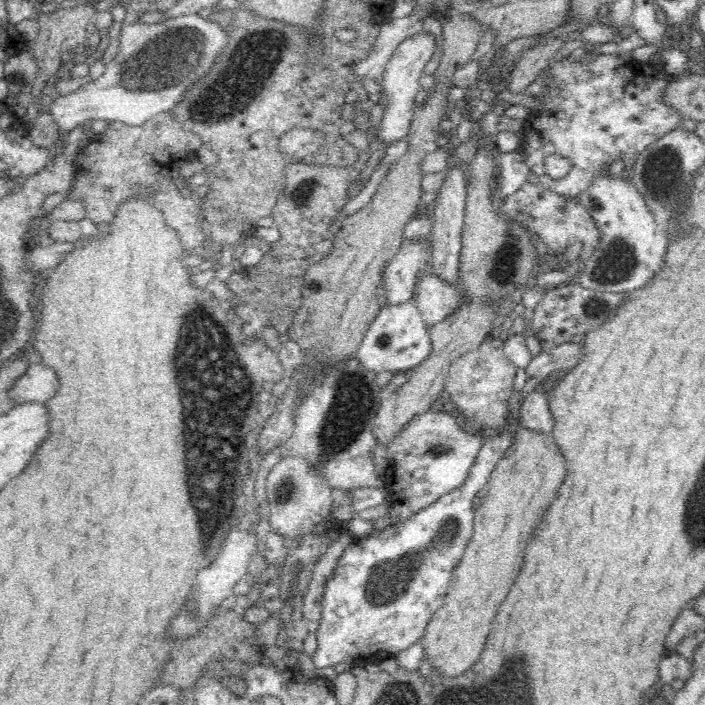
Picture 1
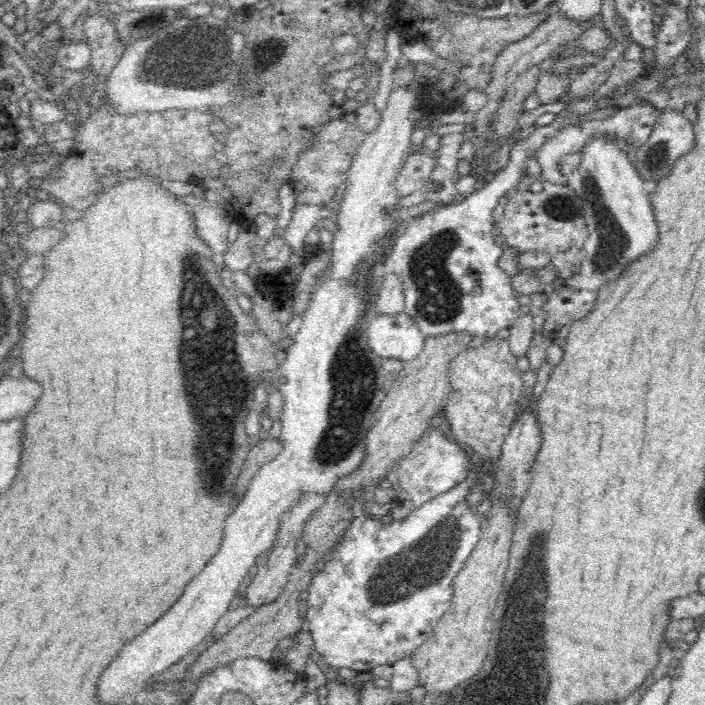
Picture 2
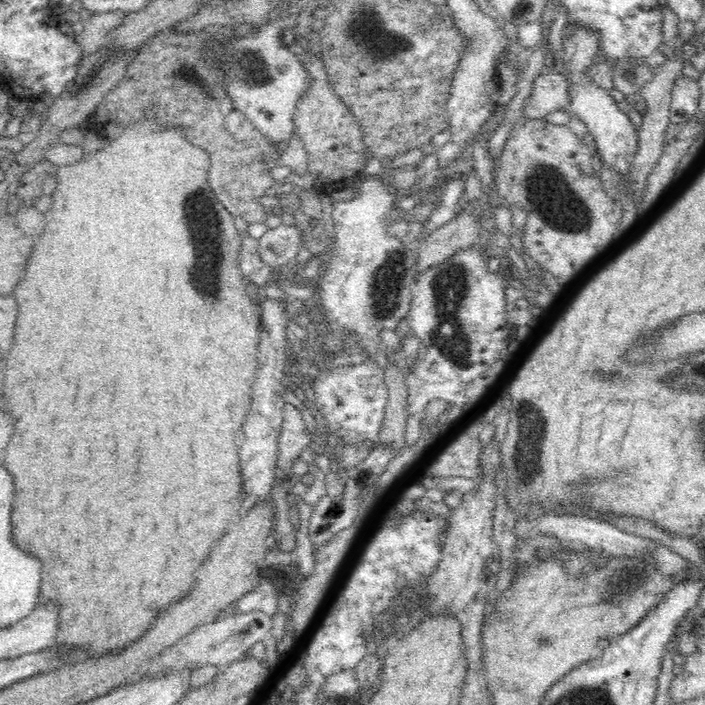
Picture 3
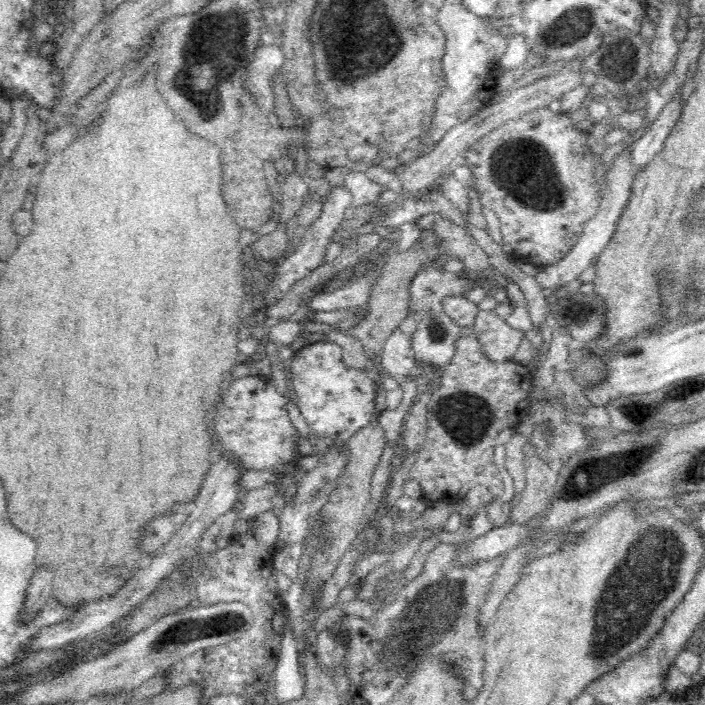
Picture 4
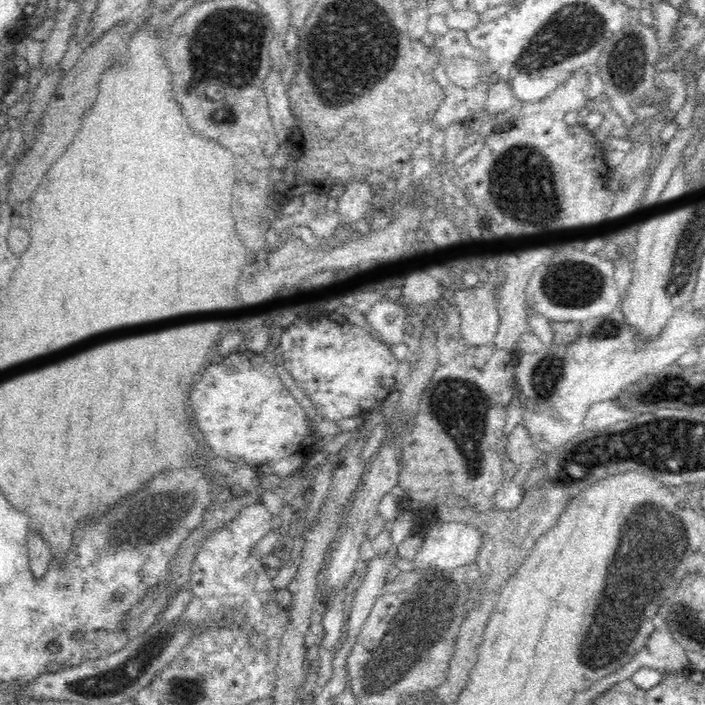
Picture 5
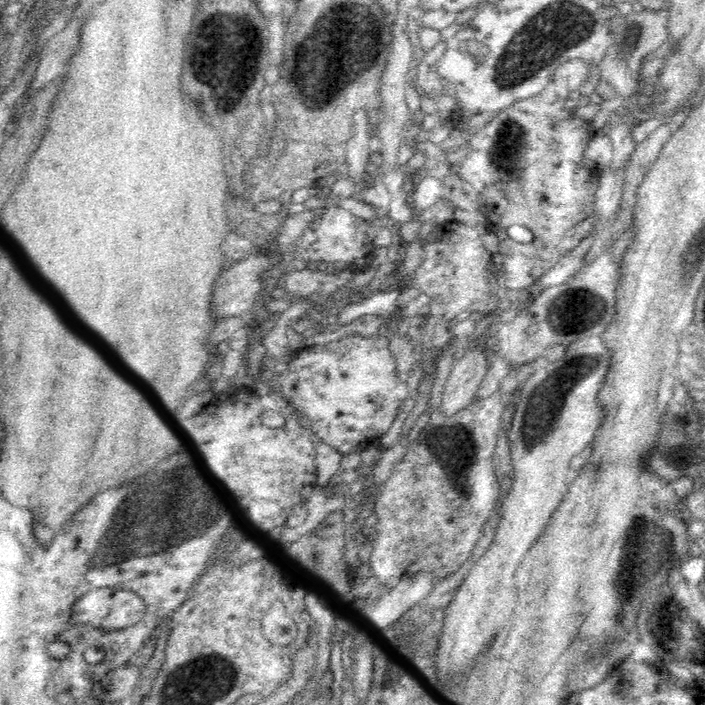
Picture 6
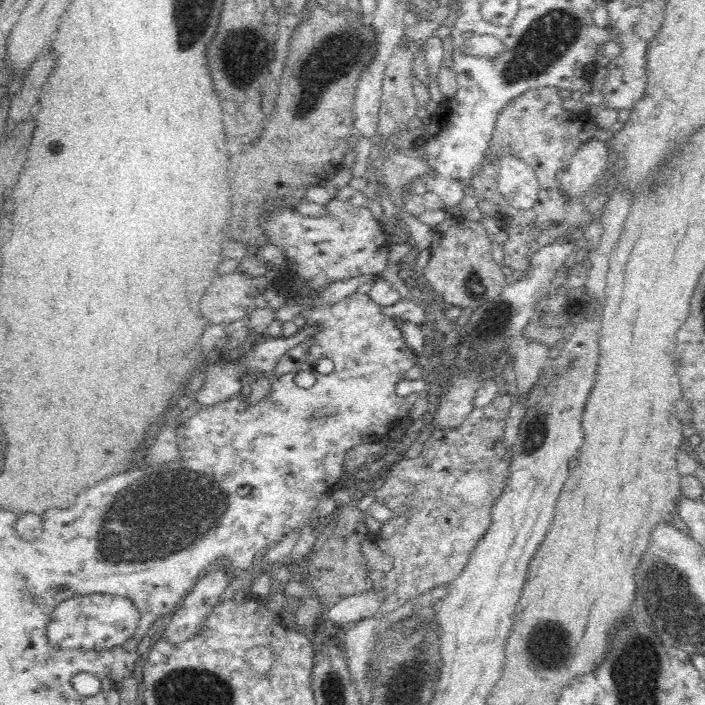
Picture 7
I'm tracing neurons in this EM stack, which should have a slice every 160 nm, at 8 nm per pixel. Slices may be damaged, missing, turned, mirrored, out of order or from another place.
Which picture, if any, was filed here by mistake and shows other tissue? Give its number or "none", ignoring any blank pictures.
none

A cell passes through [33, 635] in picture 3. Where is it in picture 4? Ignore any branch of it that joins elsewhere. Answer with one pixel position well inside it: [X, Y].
[41, 588]

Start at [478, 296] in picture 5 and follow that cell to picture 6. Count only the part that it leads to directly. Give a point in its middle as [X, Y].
[461, 389]

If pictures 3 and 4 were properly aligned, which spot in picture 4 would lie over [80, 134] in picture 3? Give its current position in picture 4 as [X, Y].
[76, 131]

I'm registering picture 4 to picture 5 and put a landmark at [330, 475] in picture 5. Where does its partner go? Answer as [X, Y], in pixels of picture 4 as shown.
[334, 490]

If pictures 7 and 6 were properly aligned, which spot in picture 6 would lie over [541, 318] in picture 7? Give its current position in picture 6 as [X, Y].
[537, 322]

